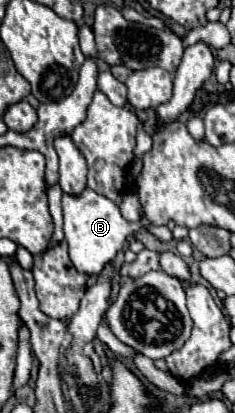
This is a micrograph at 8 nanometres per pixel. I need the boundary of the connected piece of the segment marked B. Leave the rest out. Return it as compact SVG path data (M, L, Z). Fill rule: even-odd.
M84 188L84 192L80 196L72 196L72 194L62 194L62 208L64 208L64 234L66 234L66 242L70 248L70 260L72 264L80 270L86 272L90 276L96 276L106 262L114 260L116 254L122 250L124 240L128 238L128 234L132 234L134 230L138 230L136 224L128 222L122 214L120 208L114 206L114 202L110 202L106 196L94 192L92 188Z

